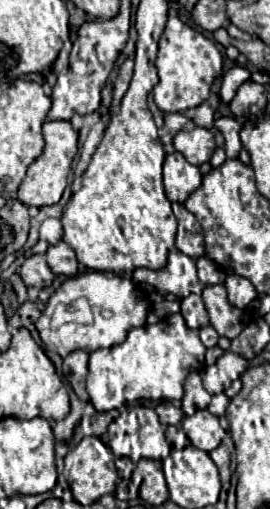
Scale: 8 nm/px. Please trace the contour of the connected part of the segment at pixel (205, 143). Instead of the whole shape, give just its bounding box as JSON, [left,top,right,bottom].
[174,126,216,166]

